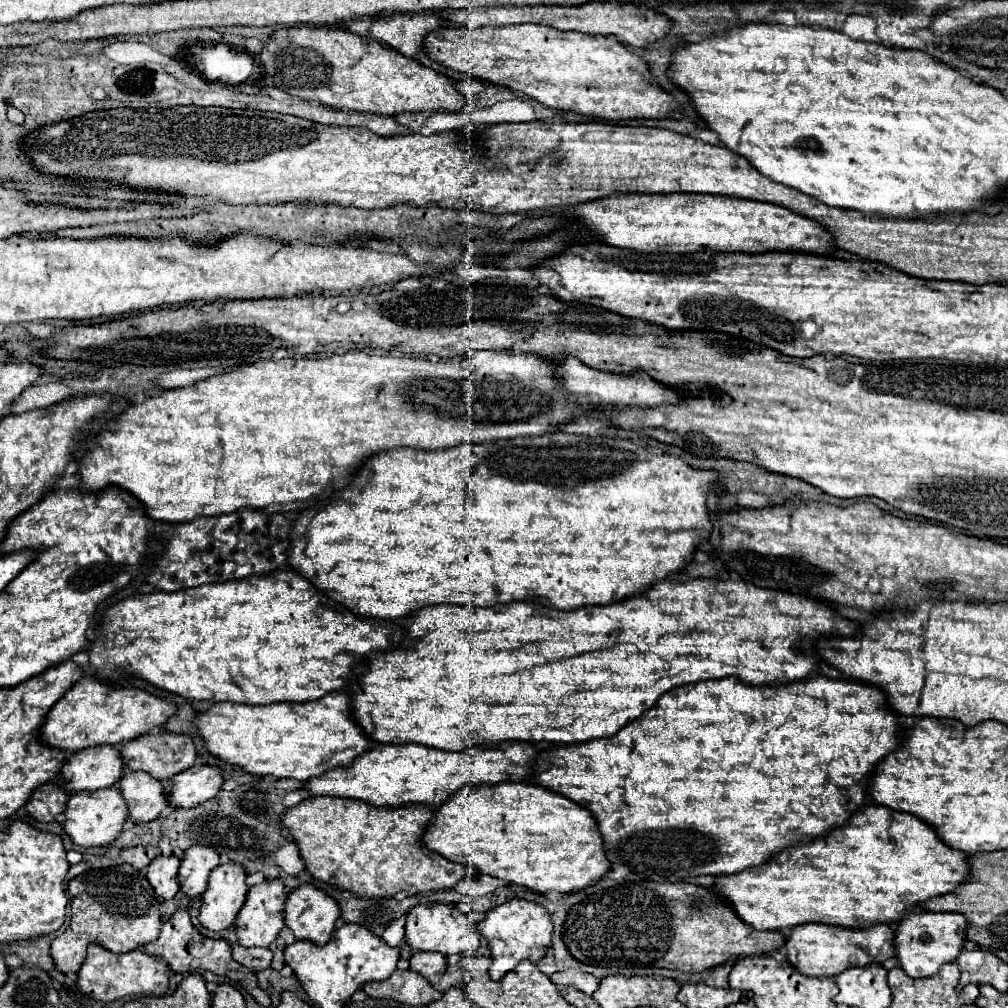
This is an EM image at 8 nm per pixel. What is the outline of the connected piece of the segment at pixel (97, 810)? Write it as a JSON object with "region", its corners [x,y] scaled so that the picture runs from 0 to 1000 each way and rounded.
{"region":[[[107,781],[107,783],[95,783],[95,785],[85,785],[85,787],[73,787],[65,799],[65,814],[63,814],[63,824],[69,828],[69,832],[75,838],[81,840],[105,840],[113,836],[127,813],[127,799],[117,785],[117,781]]]}

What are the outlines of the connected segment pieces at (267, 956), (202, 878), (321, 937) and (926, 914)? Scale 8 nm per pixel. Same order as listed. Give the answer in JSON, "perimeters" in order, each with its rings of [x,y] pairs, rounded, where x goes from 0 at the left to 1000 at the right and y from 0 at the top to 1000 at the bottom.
{"perimeters":[[[[232,938],[230,939],[230,947],[236,955],[240,955],[242,959],[250,961],[250,963],[260,963],[268,959],[270,953],[270,943],[262,941],[262,939],[240,939],[240,938]]],[[[192,838],[185,842],[177,864],[179,882],[188,890],[200,888],[204,884],[210,862],[216,858],[218,858],[218,848],[214,842],[208,842],[204,838]]],[[[302,876],[286,888],[282,912],[294,932],[306,932],[313,938],[323,938],[329,930],[337,898],[310,876]]],[[[903,904],[899,914],[889,924],[889,951],[891,957],[905,969],[923,969],[933,963],[935,957],[946,955],[956,941],[960,914],[954,906],[927,906],[927,904]]]]}

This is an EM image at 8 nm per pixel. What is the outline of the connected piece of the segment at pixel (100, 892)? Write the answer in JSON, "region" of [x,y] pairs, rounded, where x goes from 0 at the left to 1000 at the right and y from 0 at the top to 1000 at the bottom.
{"region":[[[115,858],[105,862],[89,862],[67,876],[71,890],[71,912],[62,928],[52,934],[52,951],[62,965],[77,965],[85,949],[85,939],[97,936],[111,945],[133,943],[159,928],[161,912],[157,890],[145,868],[131,858]]]}

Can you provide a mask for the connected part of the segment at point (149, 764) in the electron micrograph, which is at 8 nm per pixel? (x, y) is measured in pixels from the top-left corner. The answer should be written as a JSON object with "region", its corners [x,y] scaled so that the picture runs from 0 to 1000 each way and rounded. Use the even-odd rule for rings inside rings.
{"region":[[[151,725],[151,727],[145,727],[141,731],[135,731],[133,735],[123,737],[119,741],[119,747],[121,747],[127,763],[131,763],[131,765],[145,765],[151,771],[157,771],[159,775],[165,775],[165,773],[173,771],[175,767],[190,761],[194,751],[196,751],[192,733],[188,729],[169,727],[169,725]]]}

